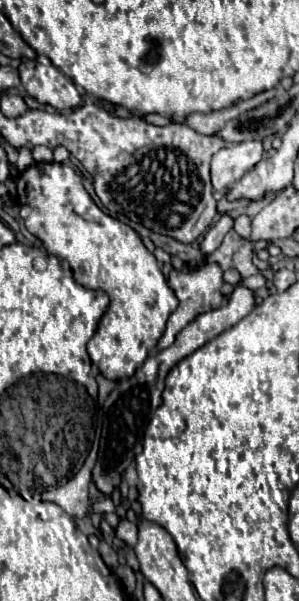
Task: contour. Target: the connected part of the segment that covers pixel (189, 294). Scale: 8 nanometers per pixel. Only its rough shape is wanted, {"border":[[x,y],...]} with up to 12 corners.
{"border":[[172,269],[180,305],[156,347],[166,349],[196,315],[222,305],[222,269]]}

